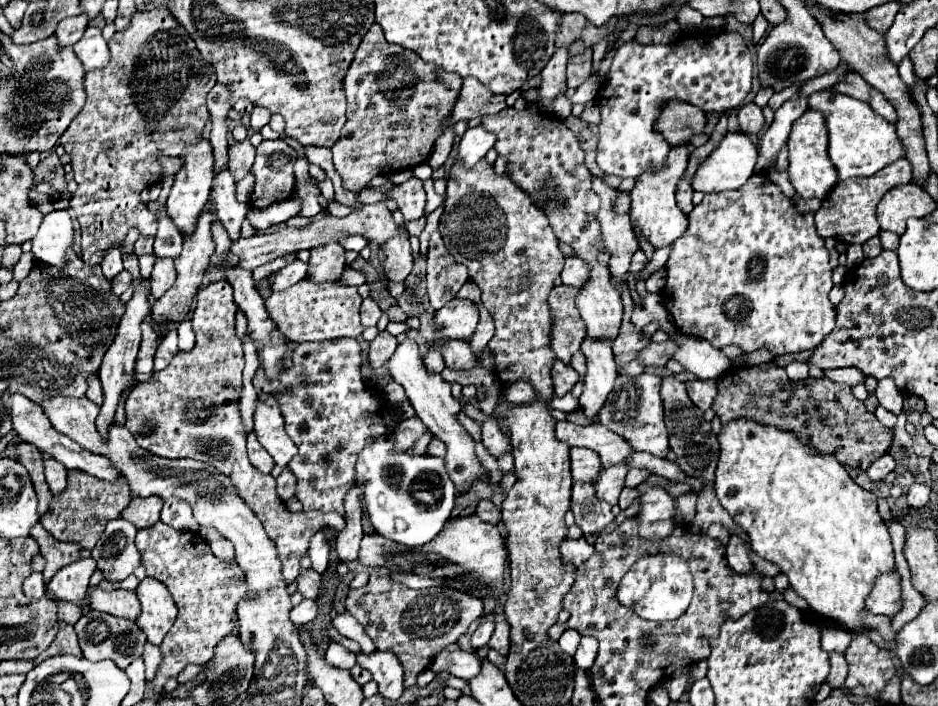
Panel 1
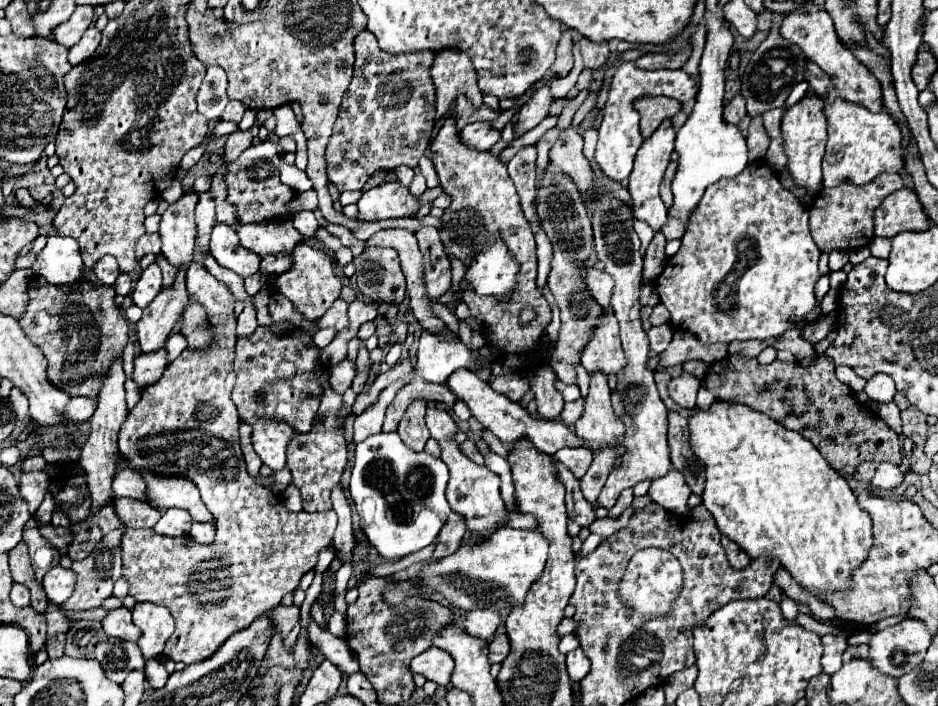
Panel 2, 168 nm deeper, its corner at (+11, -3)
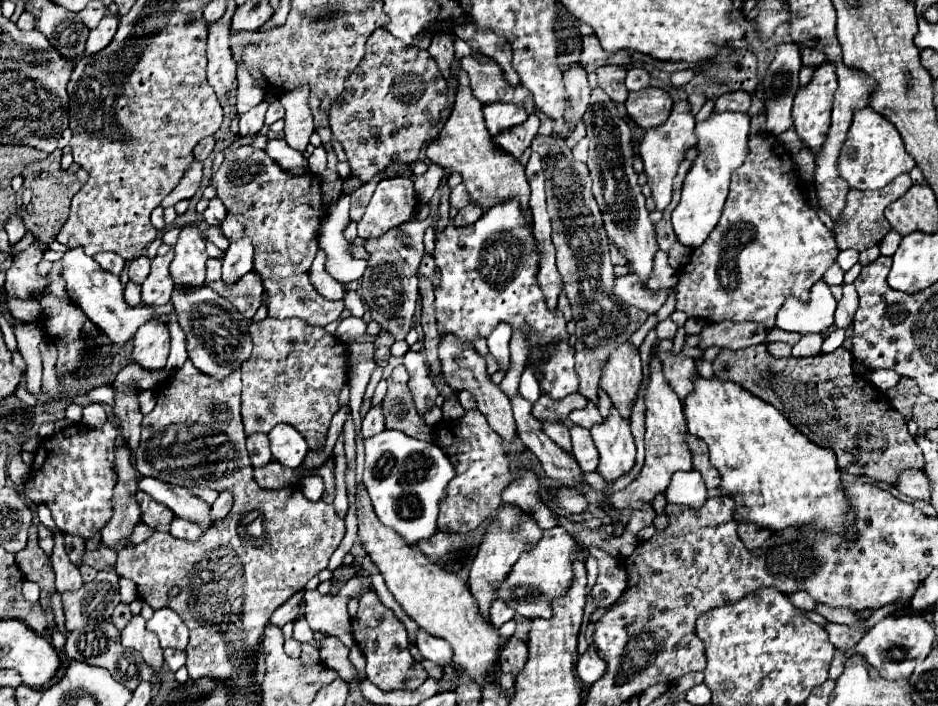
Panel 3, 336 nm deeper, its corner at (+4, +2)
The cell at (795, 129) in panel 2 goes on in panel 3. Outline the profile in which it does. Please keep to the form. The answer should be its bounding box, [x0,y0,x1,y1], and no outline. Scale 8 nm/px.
[793,61,837,153]

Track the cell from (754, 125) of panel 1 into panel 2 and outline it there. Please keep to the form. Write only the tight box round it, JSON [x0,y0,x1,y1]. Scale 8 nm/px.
[724,94,746,124]

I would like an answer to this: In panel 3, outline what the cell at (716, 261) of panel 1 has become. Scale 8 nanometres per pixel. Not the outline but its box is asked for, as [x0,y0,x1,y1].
[677,133,839,329]

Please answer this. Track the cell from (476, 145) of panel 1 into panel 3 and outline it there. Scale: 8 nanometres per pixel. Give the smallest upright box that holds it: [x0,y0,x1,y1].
[483,103,529,135]

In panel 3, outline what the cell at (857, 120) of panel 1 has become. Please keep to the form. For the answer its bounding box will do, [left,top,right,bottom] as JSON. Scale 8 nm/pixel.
[841,107,915,189]

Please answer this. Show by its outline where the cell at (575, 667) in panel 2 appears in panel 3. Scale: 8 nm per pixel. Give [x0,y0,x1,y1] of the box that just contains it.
[577,645,605,685]

